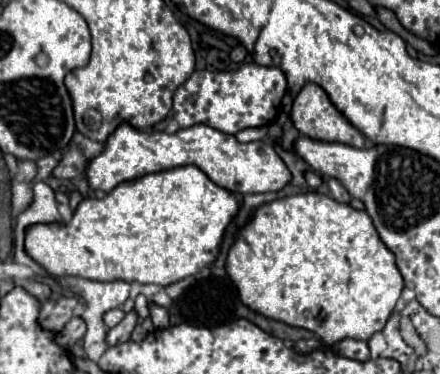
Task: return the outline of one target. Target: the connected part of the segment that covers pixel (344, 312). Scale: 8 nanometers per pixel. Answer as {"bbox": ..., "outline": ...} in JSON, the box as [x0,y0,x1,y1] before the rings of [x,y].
{"bbox":[225,191,403,345],"outline":[[[309,191],[309,193],[299,193],[299,195],[287,195],[287,197],[281,197],[281,199],[275,199],[271,203],[265,203],[265,205],[259,205],[251,219],[247,221],[247,225],[243,229],[239,229],[233,245],[229,247],[229,253],[227,253],[227,263],[225,263],[225,269],[227,269],[227,275],[231,277],[233,285],[237,287],[237,293],[239,293],[239,299],[253,311],[269,317],[269,319],[275,319],[275,321],[283,321],[287,325],[295,325],[295,327],[303,327],[303,329],[309,329],[313,333],[317,333],[327,345],[333,345],[345,337],[351,337],[351,339],[361,339],[361,341],[369,341],[371,335],[375,331],[381,331],[385,321],[389,319],[389,313],[393,313],[395,309],[395,303],[397,299],[401,297],[401,291],[403,291],[403,277],[395,265],[395,257],[393,253],[383,245],[383,241],[379,239],[375,227],[373,227],[373,221],[371,217],[367,215],[367,211],[357,211],[353,209],[351,205],[343,205],[343,203],[337,203],[333,197],[329,195],[323,195],[323,193],[317,193],[317,191]]]}

